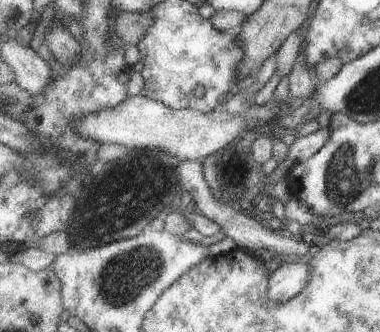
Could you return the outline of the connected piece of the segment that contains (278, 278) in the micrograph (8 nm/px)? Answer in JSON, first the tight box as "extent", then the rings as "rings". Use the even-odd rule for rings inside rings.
{"extent":[268,262,309,304],"rings":[[[287,262],[272,272],[268,280],[268,301],[283,304],[299,294],[309,280],[309,269],[304,262]]]}

